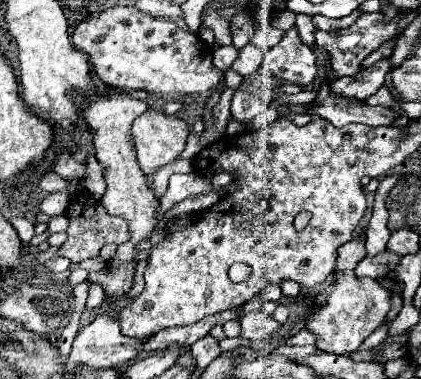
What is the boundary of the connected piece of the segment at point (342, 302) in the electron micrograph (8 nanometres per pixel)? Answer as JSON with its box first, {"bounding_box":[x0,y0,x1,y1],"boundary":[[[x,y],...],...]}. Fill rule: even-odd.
{"bounding_box":[307,257,393,355],"boundary":[[[349,257],[337,259],[335,281],[337,281],[335,291],[329,295],[327,303],[317,313],[307,317],[307,327],[319,337],[319,341],[315,343],[319,349],[327,353],[347,355],[359,349],[359,345],[385,321],[393,303],[393,291],[383,287],[377,279],[369,279],[369,277],[363,279],[351,277],[349,281]],[[367,325],[371,325],[371,329]]]}

